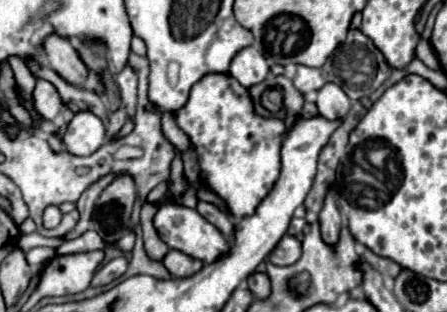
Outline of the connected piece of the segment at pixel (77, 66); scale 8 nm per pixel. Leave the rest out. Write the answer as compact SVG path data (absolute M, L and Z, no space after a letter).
M49 34L43 42L43 50L47 56L49 68L53 68L65 82L79 86L79 88L85 84L89 70L67 38Z

